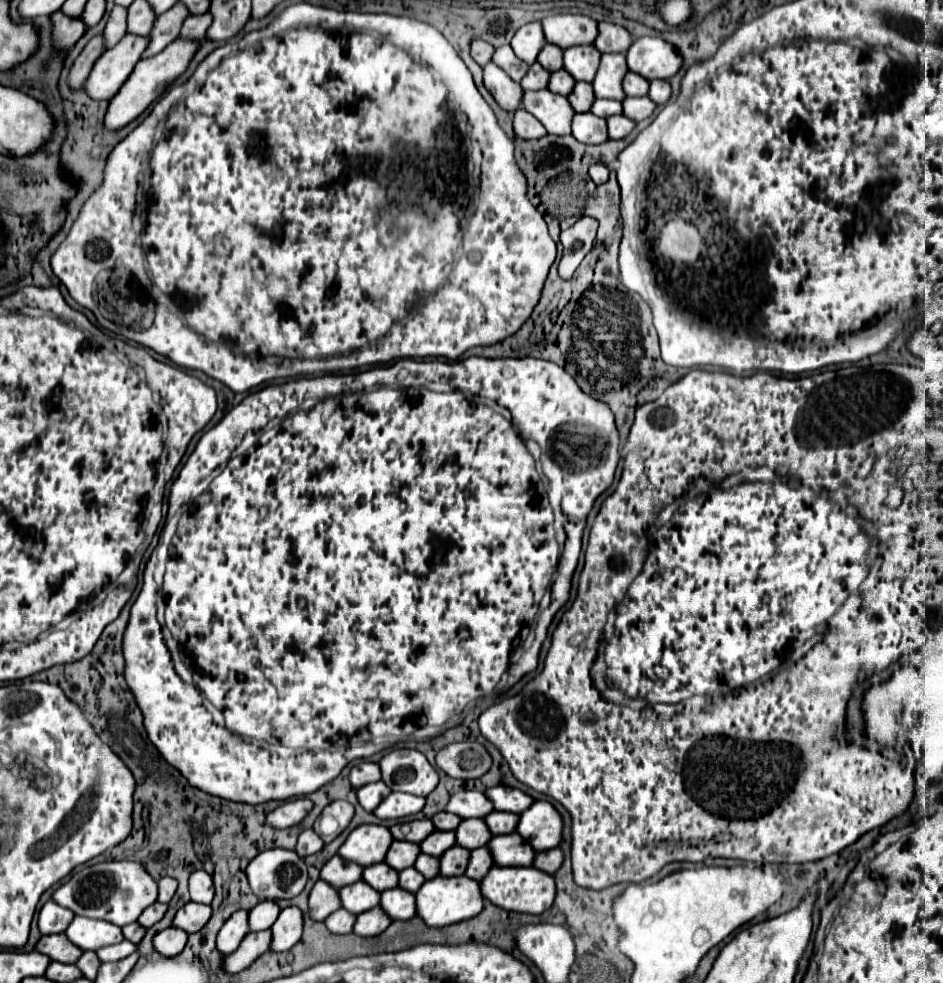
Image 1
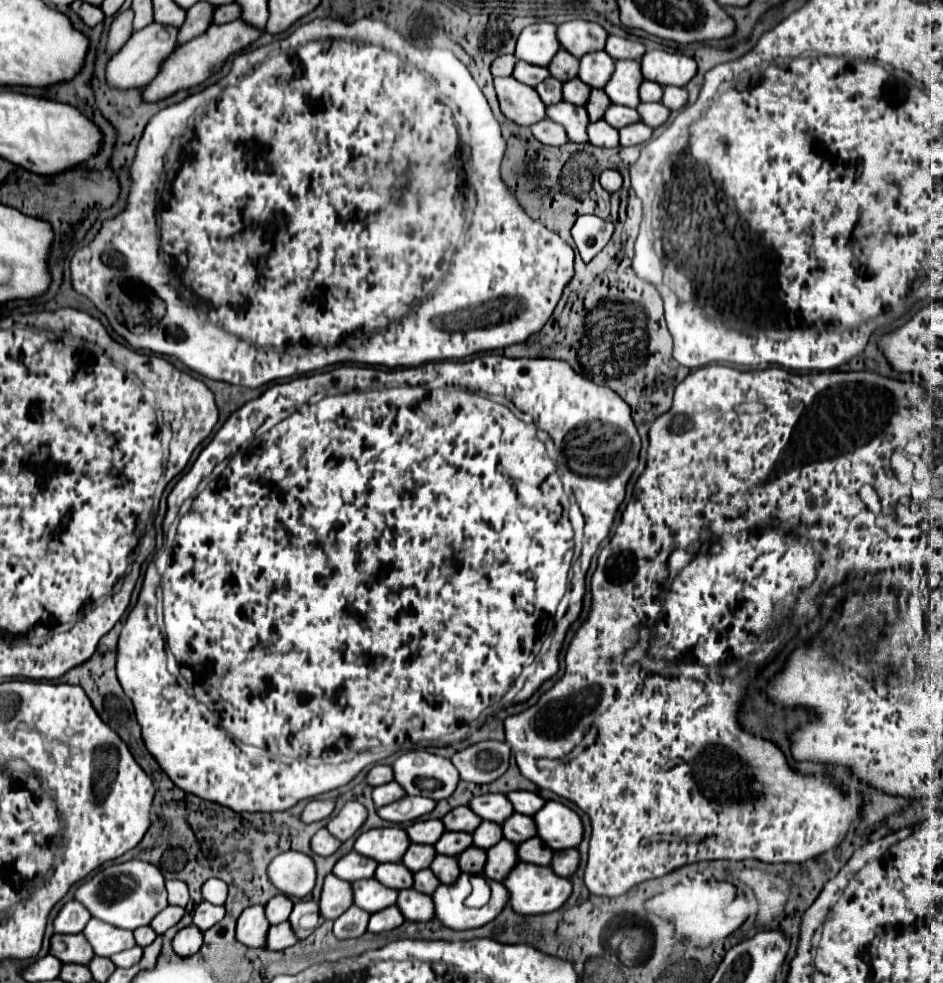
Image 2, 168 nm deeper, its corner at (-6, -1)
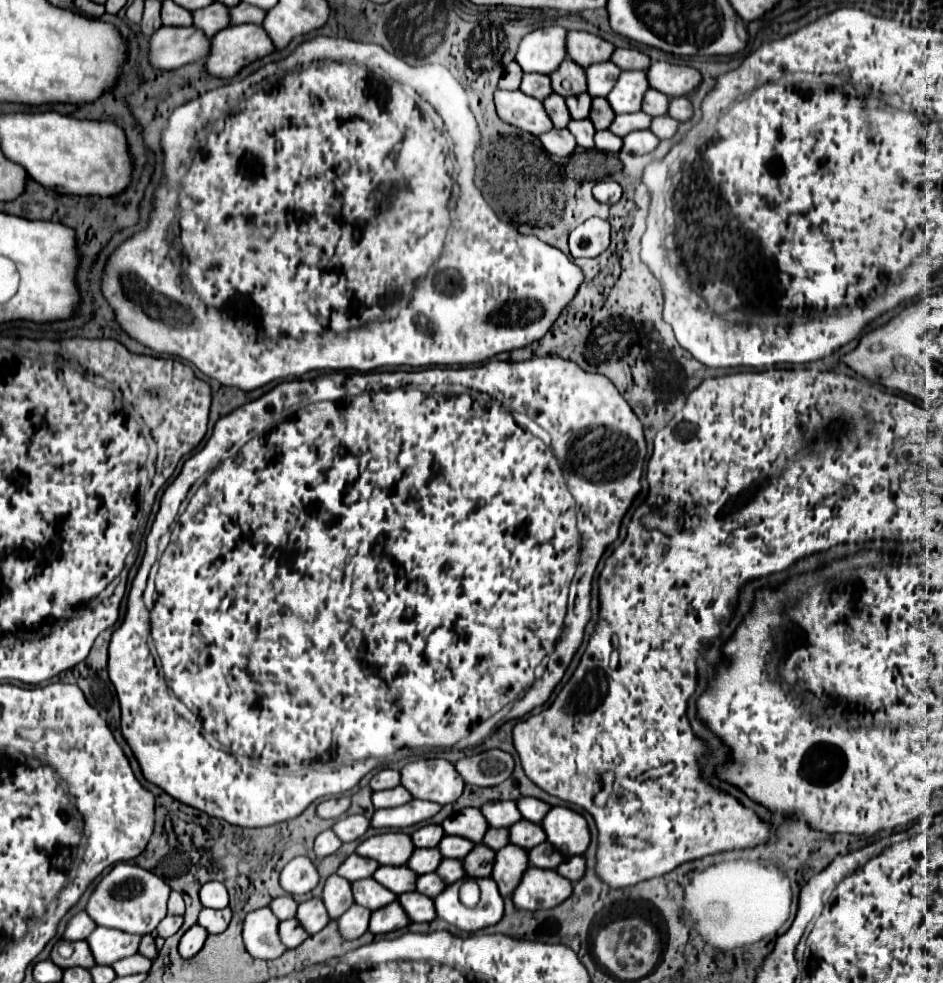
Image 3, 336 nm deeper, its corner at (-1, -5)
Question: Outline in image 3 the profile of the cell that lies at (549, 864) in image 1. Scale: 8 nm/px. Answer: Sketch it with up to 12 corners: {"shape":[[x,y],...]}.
{"shape":[[568,856],[556,872],[570,882],[584,876],[584,856]]}

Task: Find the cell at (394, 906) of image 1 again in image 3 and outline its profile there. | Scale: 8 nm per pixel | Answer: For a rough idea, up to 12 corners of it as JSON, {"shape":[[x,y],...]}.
{"shape":[[406,892],[398,896],[412,922],[436,918],[434,900]]}

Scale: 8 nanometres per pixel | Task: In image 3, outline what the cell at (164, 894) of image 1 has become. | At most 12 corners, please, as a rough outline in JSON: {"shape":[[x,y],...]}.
{"shape":[[176,890],[168,898],[168,914],[184,914],[184,900]]}

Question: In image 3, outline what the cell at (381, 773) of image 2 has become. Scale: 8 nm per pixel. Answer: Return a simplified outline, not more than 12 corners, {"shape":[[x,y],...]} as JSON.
{"shape":[[390,768],[376,772],[372,790],[386,790],[400,784],[400,772]]}

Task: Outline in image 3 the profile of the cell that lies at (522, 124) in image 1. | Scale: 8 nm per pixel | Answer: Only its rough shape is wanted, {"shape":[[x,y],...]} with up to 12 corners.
{"shape":[[552,128],[538,136],[556,156],[570,156],[576,140],[566,128]]}

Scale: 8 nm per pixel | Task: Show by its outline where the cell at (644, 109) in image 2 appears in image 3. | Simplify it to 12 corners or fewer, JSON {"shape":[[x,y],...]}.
{"shape":[[668,114],[652,118],[650,130],[660,140],[672,138],[678,122]]}

